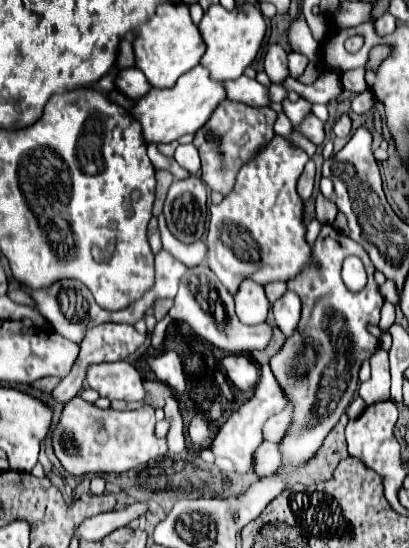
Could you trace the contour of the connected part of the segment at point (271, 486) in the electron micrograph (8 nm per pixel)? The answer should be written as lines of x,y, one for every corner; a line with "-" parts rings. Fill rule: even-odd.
323,225
321,231
319,231
319,237
317,237
317,241
315,241
315,247
313,247
313,251
311,251
311,261
309,261
309,265
307,265
301,273
297,273
293,279
287,281
287,287
301,297
303,309
311,309
311,313
309,313
309,319
307,319
305,327
303,327
303,323
301,323
301,325
295,329
295,333
285,339
283,347
271,357
271,371
273,371
277,383
281,385
281,389
283,389
287,401
293,405
293,421
291,421
291,425
289,425
285,437
283,437
281,443
279,443
283,467
281,467
277,473
273,473
273,475
269,475
269,477
263,477
263,479
259,479
259,481
253,483
253,485
267,485
267,503
269,503
271,499
275,499
279,493
283,493
283,489
287,487
287,481
289,481
291,471
295,471
297,467
305,465
305,463
307,463
309,459
313,459
315,453
321,449
325,437
327,437
329,431
337,425
337,421
341,419
341,415
345,413
347,405
349,405
351,399
353,399
355,385
357,385
357,381
359,381
357,373
359,373
361,363
371,357
371,353
375,351
375,347
381,347
383,349
389,349
389,347
391,347
391,337
389,337
389,333
384,333
379,338
376,338
367,331
367,325
369,325
369,323
373,323
373,325
379,323
379,313
381,313
381,305
383,305
383,297
377,293
377,283
375,283
375,279
373,279
373,271
375,271
375,267
371,265
371,261
369,261
365,249
363,249
359,243
355,243
355,241
351,241
349,237
345,237
343,233
339,233
333,225
-
349,255
359,257
359,259
363,261
365,269
367,269
367,285
365,285
361,291
357,291
357,293
349,291
349,289
343,285
343,281
341,281
341,263
343,263
343,259
349,257
-
313,273
319,273
319,275
321,275
321,281
319,281
319,283
325,285
325,287
323,287
325,291
323,291
323,295
319,295
319,297
317,297
317,293
315,293
315,289
313,289
313,287
317,287
315,281
313,281

